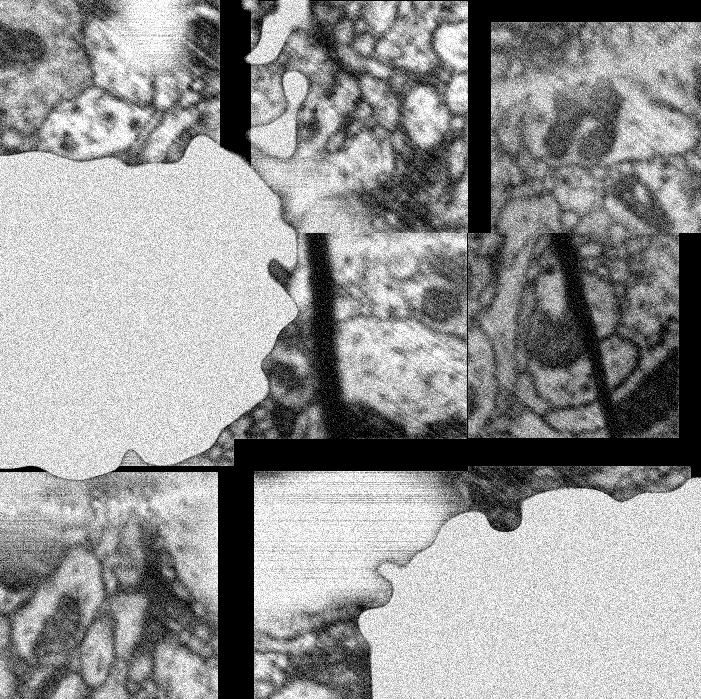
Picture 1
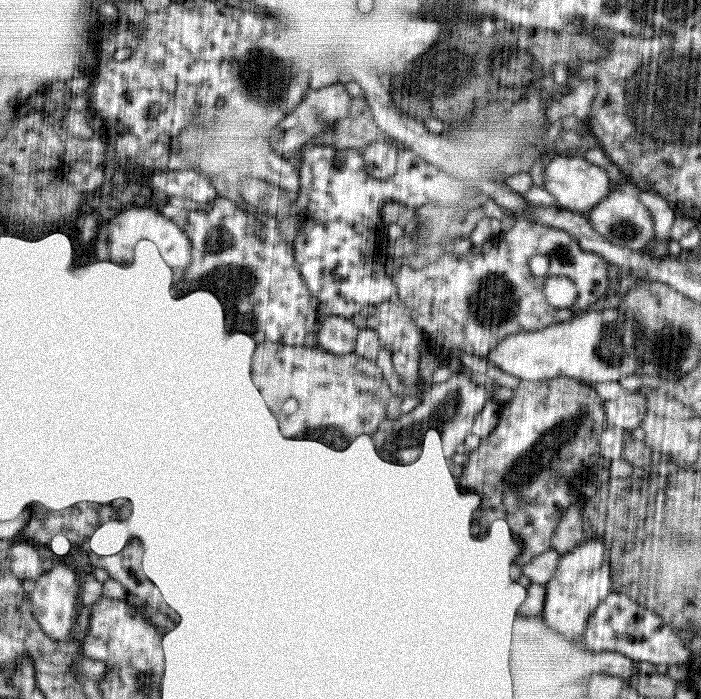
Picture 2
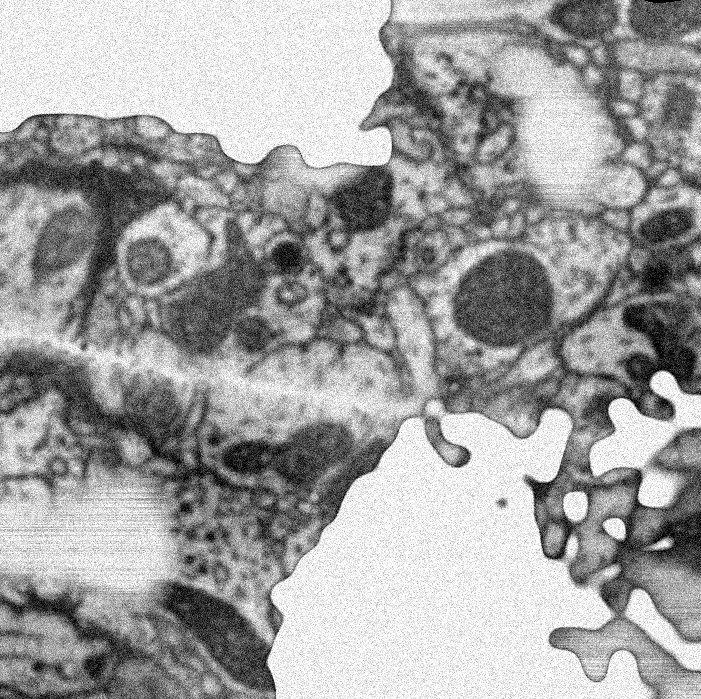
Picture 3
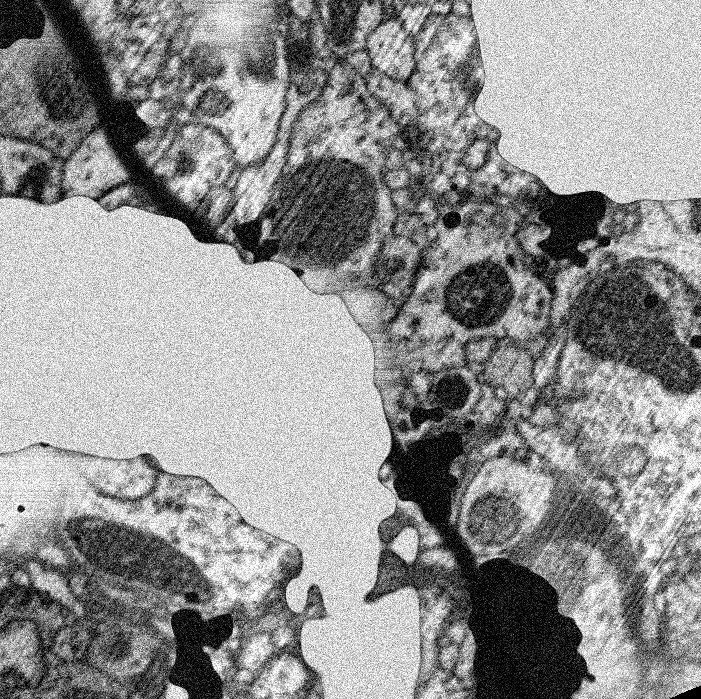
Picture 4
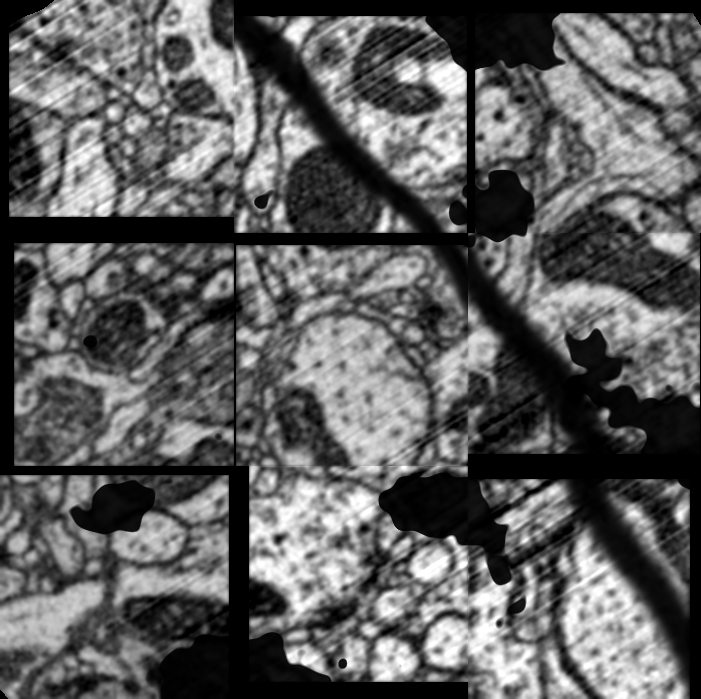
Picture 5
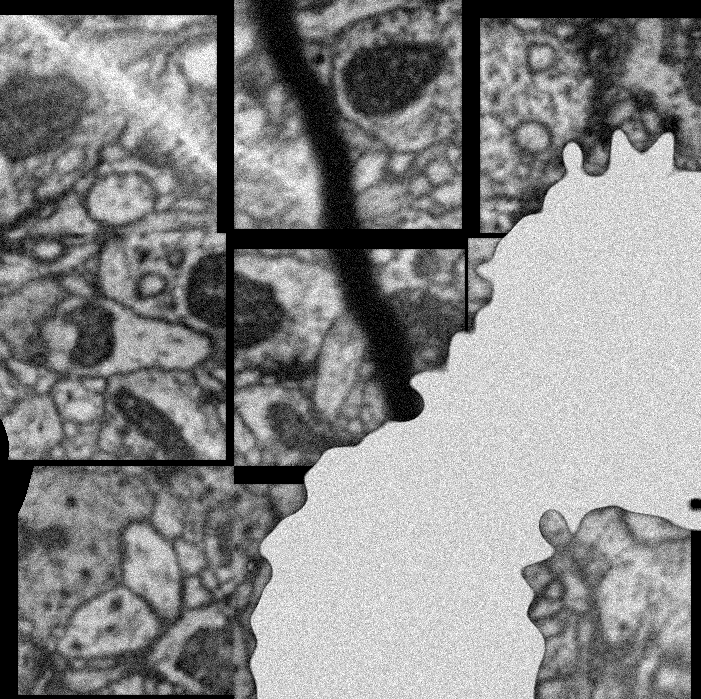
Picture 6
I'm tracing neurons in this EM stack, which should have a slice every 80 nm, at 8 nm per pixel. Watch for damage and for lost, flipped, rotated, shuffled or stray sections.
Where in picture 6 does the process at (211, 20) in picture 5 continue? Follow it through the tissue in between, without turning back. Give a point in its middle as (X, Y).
(94, 336)

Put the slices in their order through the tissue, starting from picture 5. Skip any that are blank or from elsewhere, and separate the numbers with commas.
5, 4, 3, 1, 6, 2

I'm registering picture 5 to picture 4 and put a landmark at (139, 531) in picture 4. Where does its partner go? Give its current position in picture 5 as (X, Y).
(188, 595)

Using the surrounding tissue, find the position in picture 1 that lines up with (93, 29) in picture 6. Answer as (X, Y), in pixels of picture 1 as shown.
(544, 473)

